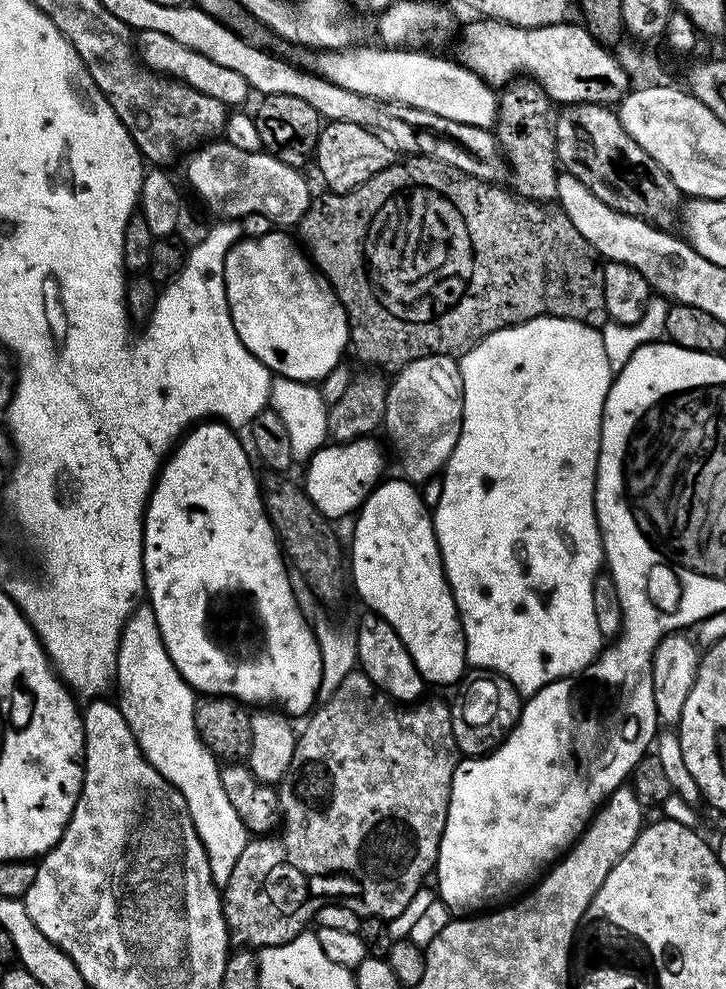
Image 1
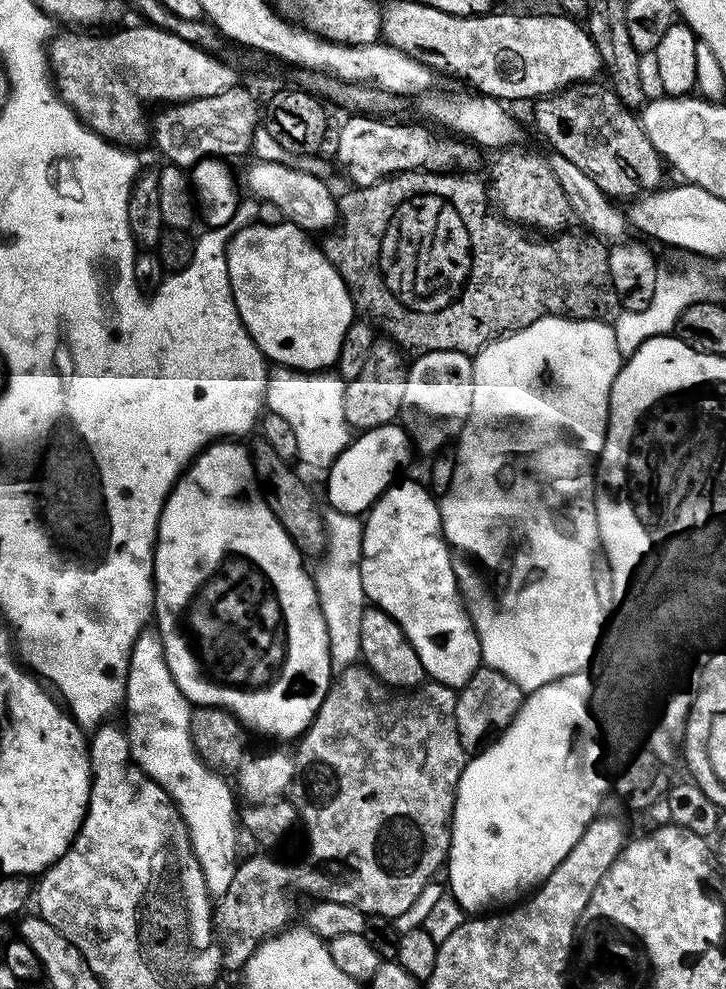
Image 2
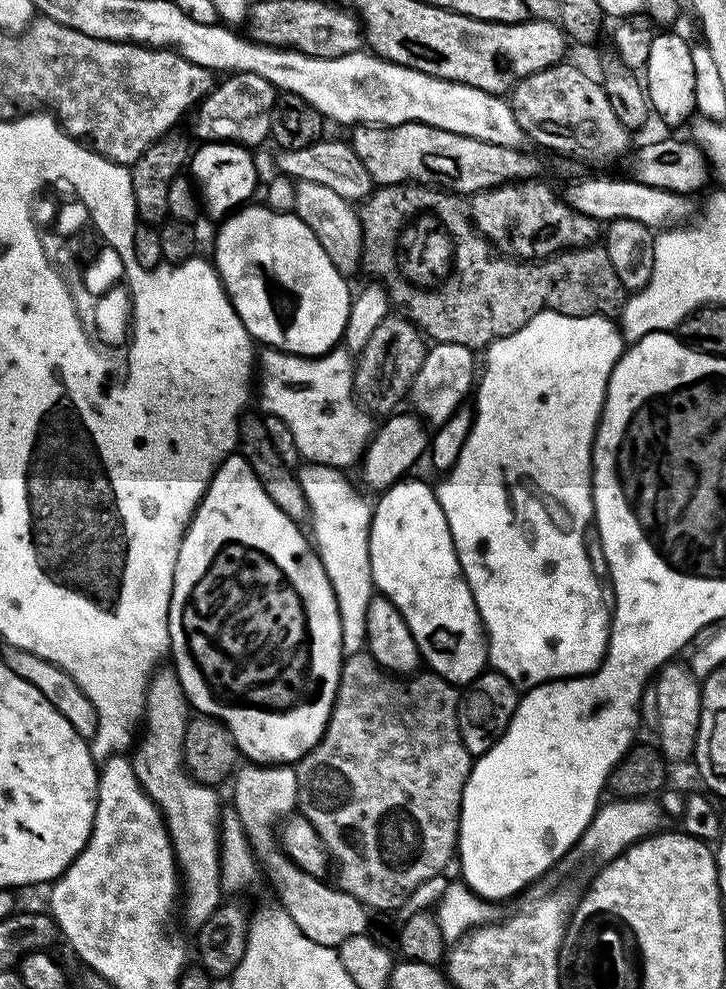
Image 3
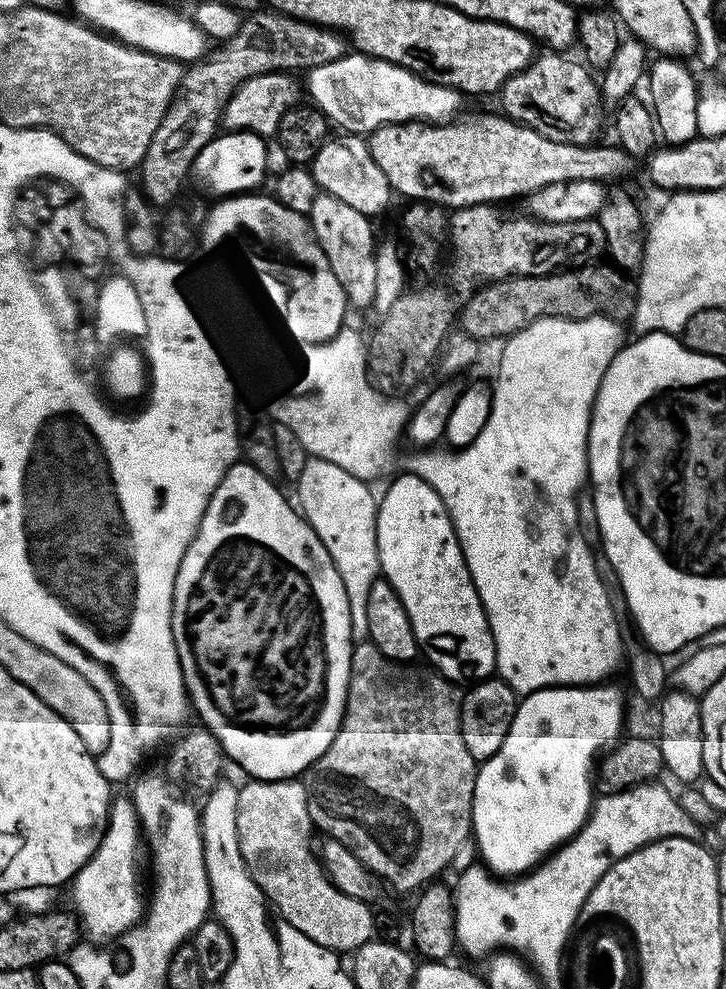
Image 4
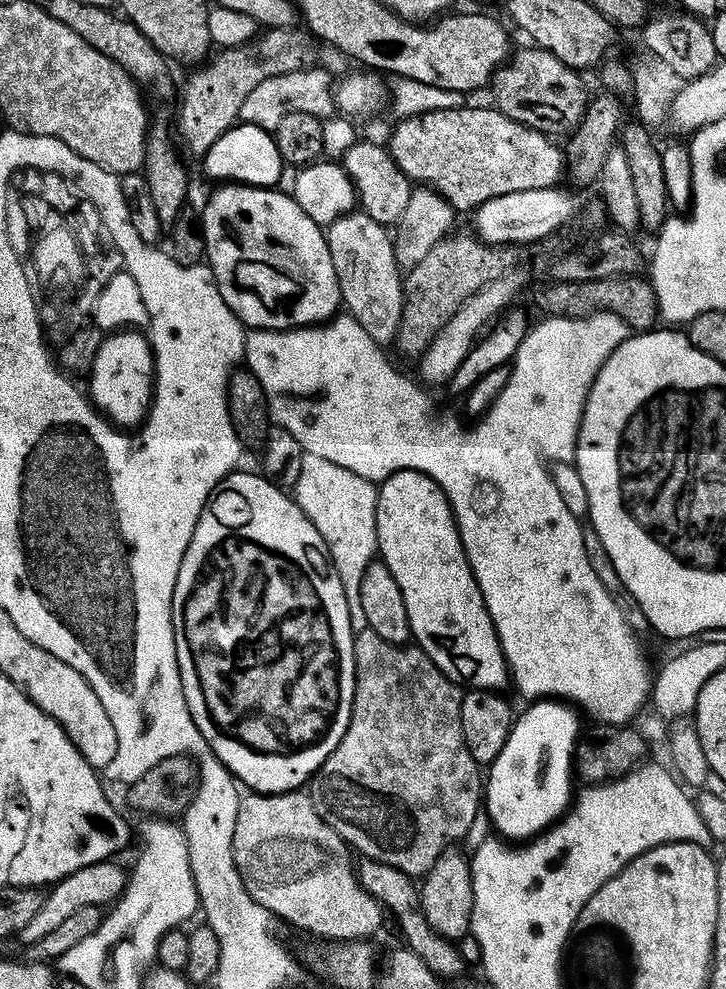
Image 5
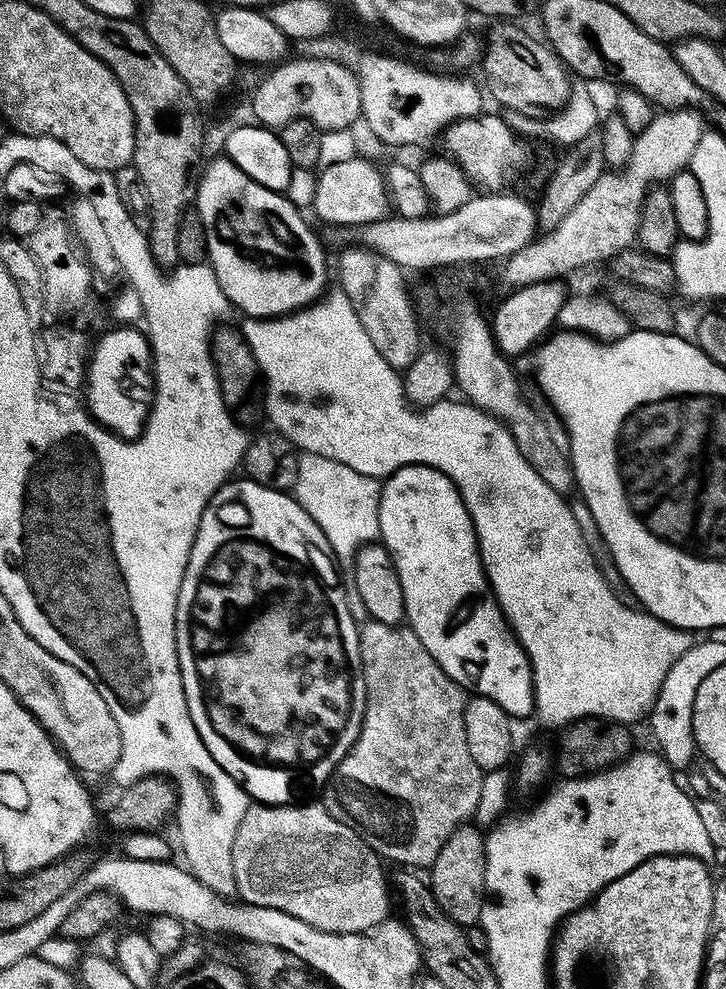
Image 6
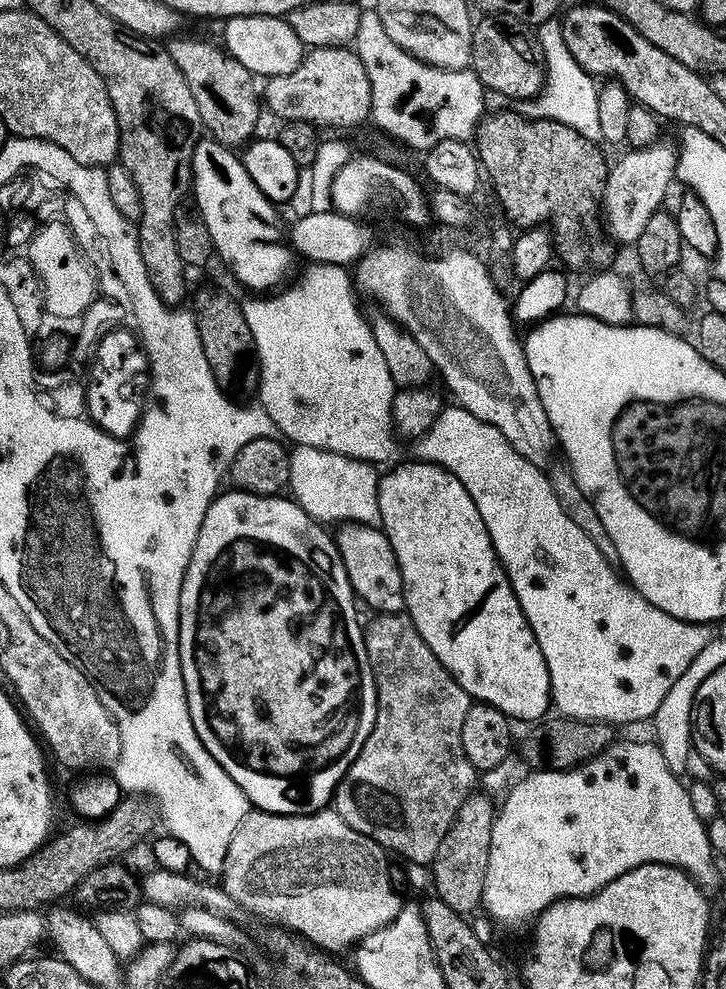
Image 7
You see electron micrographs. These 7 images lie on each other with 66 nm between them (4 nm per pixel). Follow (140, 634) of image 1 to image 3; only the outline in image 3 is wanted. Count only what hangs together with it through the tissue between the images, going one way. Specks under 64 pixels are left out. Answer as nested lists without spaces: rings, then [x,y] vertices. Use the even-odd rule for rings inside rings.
[[[157,671],[148,685],[148,703],[142,721],[144,737],[142,732],[130,759],[138,782],[164,813],[164,822],[172,837],[172,847],[176,850],[178,868],[182,873],[184,892],[187,892],[184,918],[192,930],[198,930],[222,903],[222,844],[218,839],[222,807],[212,793],[215,791],[209,785],[193,780],[184,767],[184,731],[189,719],[190,705],[184,699],[184,691],[175,671]]]

